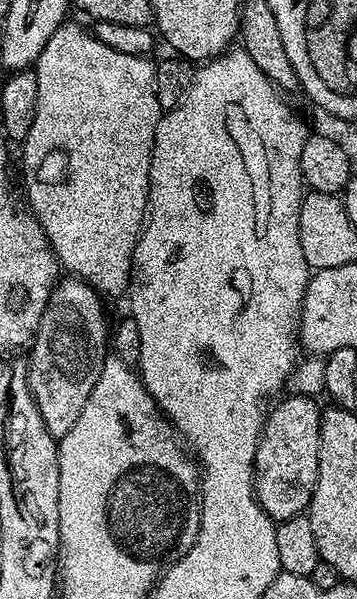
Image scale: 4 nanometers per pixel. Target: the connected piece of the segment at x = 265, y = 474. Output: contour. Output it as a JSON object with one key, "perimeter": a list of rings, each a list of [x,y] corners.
{"perimeter":[[[310,397],[285,398],[285,401],[277,400],[277,405],[273,404],[267,414],[254,462],[256,498],[262,511],[277,523],[301,516],[307,510],[318,479],[321,406],[316,406],[317,402]]]}

